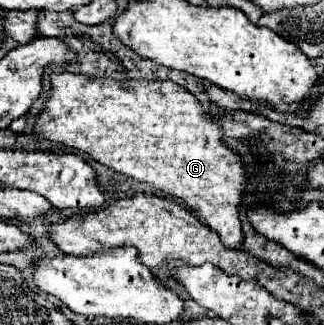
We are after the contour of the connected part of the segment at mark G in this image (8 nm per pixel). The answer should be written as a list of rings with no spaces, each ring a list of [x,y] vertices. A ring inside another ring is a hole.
[[[51,73],[49,99],[35,119],[35,135],[45,137],[53,143],[73,147],[81,153],[91,155],[101,165],[119,171],[135,181],[149,183],[183,201],[189,209],[197,211],[207,225],[219,235],[219,239],[229,249],[241,249],[241,221],[239,205],[247,183],[245,165],[241,157],[235,155],[221,141],[221,129],[215,119],[211,119],[197,99],[173,81],[115,81],[115,79],[95,79],[83,73]]]

